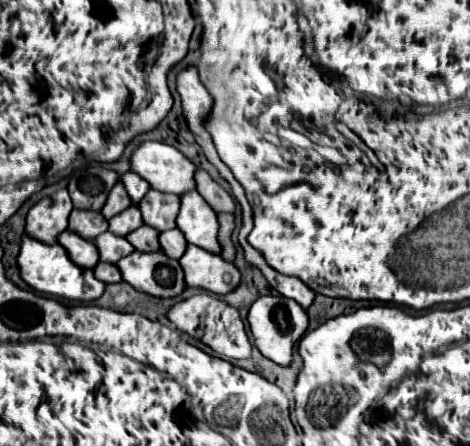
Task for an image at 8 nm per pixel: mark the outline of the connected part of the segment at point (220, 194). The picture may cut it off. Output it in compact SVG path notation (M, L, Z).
M204 169L196 171L196 183L198 183L198 193L206 199L206 203L216 211L216 213L234 213L236 205L230 193L226 193Z

